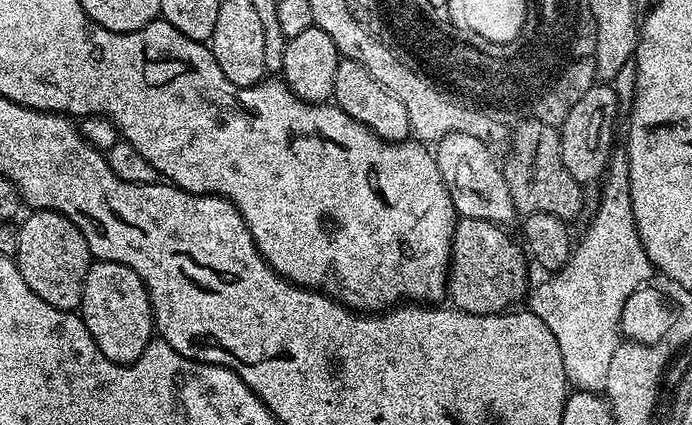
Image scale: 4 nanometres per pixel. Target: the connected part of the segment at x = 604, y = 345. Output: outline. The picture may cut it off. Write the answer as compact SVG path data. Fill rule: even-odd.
M624 150L613 151L609 161L608 170L602 177L602 185L604 189L600 192L600 205L596 208L596 217L588 224L588 229L584 232L584 237L579 237L578 243L572 249L572 256L568 263L560 269L559 272L551 273L540 285L533 287L526 296L527 311L532 312L538 318L542 318L542 322L546 322L546 326L550 326L550 334L554 334L554 338L558 341L558 350L562 350L562 366L566 366L566 378L569 385L573 389L582 392L594 392L597 394L604 392L606 386L606 373L610 371L610 361L614 359L614 350L622 343L622 329L620 327L620 319L622 318L622 310L626 306L626 298L630 298L630 294L634 294L634 290L638 290L641 286L647 285L651 276L654 276L654 269L650 258L646 254L646 250L640 241L638 234L638 226L634 222L634 210L630 206L630 170L628 169L628 153Z

